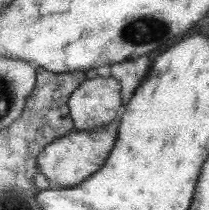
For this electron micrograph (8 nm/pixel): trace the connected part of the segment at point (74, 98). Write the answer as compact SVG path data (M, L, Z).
M95 76L72 88L69 110L77 132L99 130L113 122L121 107L119 84L111 76Z

